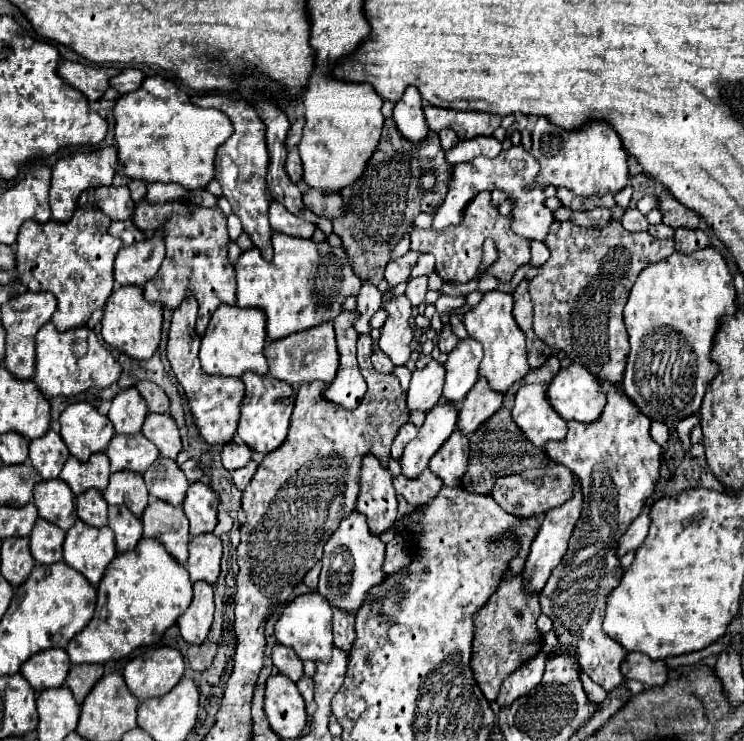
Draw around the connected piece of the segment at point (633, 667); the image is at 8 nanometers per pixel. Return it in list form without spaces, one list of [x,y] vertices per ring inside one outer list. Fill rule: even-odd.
[[[628,653],[622,661],[622,673],[626,679],[640,681],[648,687],[662,687],[668,681],[666,663],[654,661],[644,653]]]

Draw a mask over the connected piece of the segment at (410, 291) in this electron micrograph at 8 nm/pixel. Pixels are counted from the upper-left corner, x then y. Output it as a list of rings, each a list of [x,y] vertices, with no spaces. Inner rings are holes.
[[[416,277],[416,279],[410,279],[410,281],[408,281],[408,287],[406,287],[406,293],[404,293],[404,295],[410,299],[412,307],[418,307],[418,305],[424,301],[424,295],[426,295],[426,291],[428,291],[426,279],[428,279],[428,277]]]

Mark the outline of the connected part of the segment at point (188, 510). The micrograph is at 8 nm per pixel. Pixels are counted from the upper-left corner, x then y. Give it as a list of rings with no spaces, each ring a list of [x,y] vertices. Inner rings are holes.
[[[192,483],[184,499],[184,513],[190,521],[190,535],[212,533],[218,515],[218,495],[210,485]]]

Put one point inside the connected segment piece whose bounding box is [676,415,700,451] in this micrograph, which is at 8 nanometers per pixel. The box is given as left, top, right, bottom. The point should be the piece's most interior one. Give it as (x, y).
(683, 428)

